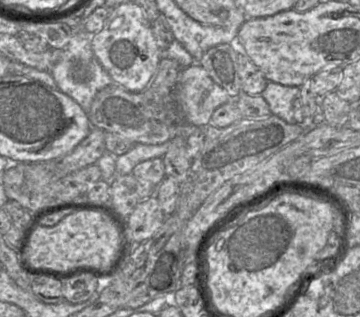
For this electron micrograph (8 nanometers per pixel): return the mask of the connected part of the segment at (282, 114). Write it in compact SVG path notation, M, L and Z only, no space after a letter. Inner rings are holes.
M268 81L262 96L267 101L272 114L290 124L296 123L292 102L299 96L299 88L297 86L287 86Z

